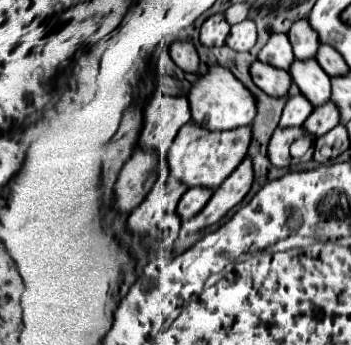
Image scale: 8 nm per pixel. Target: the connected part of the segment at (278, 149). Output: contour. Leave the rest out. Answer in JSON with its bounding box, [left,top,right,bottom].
[269,127,303,167]

